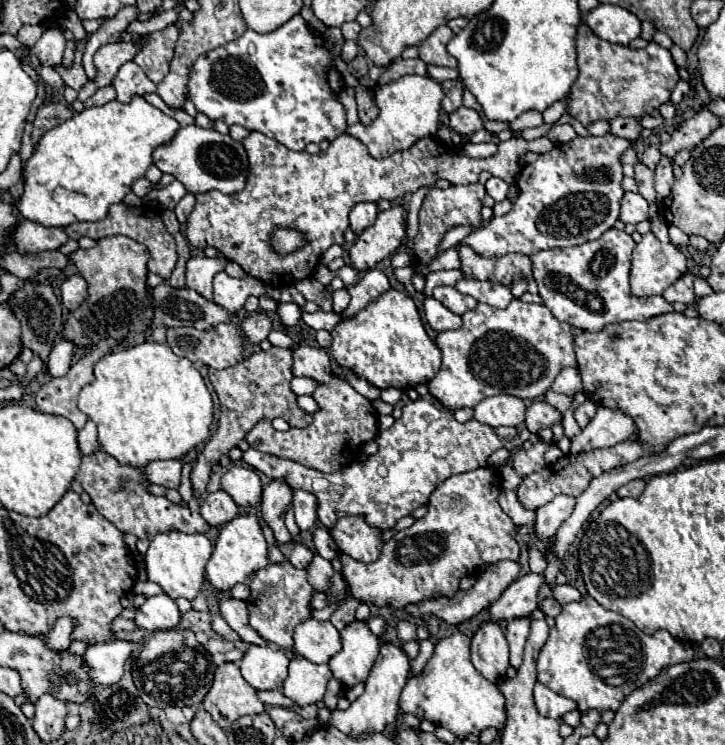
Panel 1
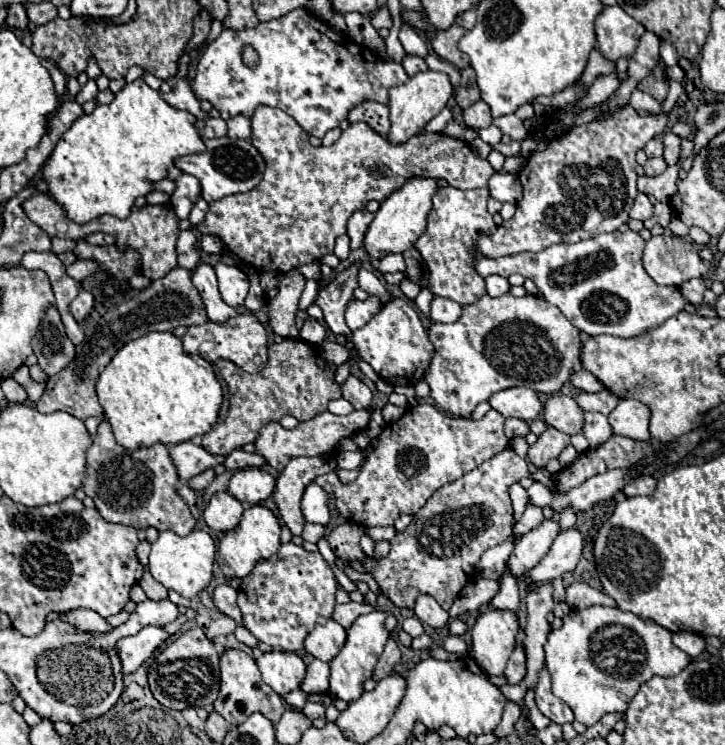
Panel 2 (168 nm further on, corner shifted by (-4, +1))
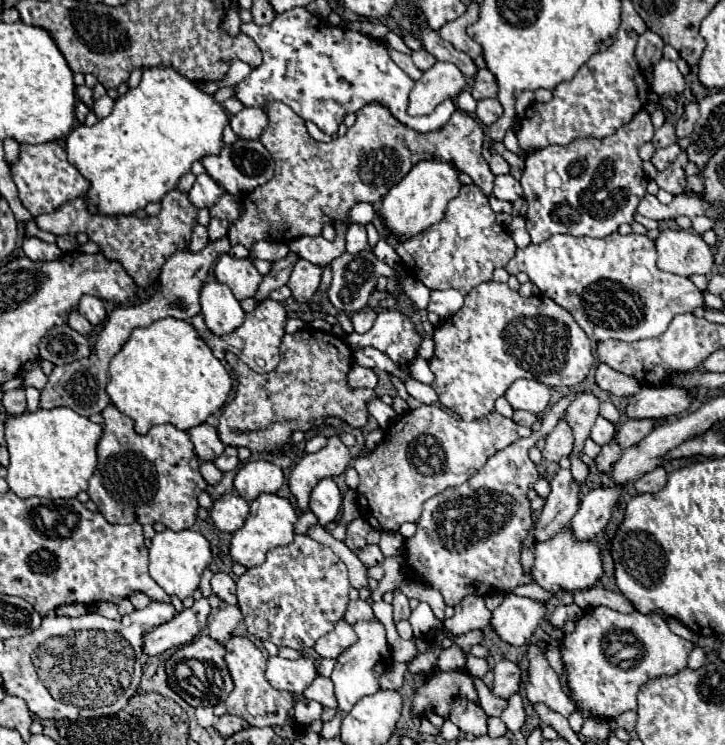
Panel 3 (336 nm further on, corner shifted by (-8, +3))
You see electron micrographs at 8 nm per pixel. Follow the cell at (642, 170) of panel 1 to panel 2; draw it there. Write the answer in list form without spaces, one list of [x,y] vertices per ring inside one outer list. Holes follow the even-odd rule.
[[[649,158],[649,160],[643,164],[643,168],[645,168],[645,174],[647,174],[647,176],[657,176],[657,174],[663,174],[663,172],[665,172],[667,164],[665,164],[663,158]]]

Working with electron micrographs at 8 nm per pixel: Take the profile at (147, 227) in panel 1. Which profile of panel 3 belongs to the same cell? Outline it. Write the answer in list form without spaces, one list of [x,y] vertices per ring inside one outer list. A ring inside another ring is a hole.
[[[171,190],[161,202],[161,212],[157,216],[147,216],[143,220],[135,218],[133,214],[129,214],[129,216],[91,214],[87,200],[75,198],[51,214],[37,216],[35,224],[37,224],[37,228],[41,228],[45,232],[53,232],[57,236],[61,236],[61,234],[75,236],[77,232],[85,232],[95,244],[99,244],[101,252],[109,260],[119,260],[137,284],[149,286],[159,276],[165,260],[171,254],[175,254],[177,250],[185,250],[189,246],[193,226],[197,224],[197,212],[199,210],[191,204],[187,192]]]

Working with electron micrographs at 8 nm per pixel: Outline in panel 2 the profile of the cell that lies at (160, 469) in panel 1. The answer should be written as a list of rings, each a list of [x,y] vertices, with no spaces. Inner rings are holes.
[[[181,442],[177,446],[171,446],[169,454],[171,454],[171,460],[177,468],[179,478],[185,482],[189,482],[193,476],[197,476],[203,470],[213,468],[225,460],[223,456],[209,454],[203,446],[197,446],[193,442]]]

